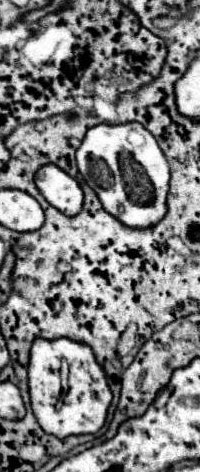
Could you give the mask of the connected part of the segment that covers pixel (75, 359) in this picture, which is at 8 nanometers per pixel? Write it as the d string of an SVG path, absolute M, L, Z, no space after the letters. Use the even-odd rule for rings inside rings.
M68 338L36 340L30 352L28 384L30 384L30 404L34 404L34 416L48 434L66 438L72 434L94 434L104 426L106 412L112 402L112 392L108 388L106 374L102 366L96 362L90 346L72 342ZM62 360L68 362L70 370L66 394L60 382Z

